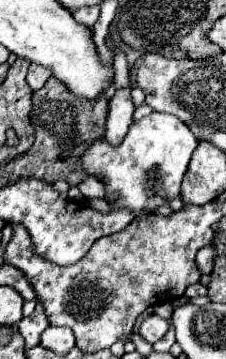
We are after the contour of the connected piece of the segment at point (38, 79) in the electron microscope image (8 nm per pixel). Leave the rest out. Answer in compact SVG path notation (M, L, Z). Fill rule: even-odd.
M30 64L30 68L28 68L28 78L26 78L30 88L40 90L40 88L46 84L48 78L50 78L50 70L48 70L48 68L38 66L38 64Z

